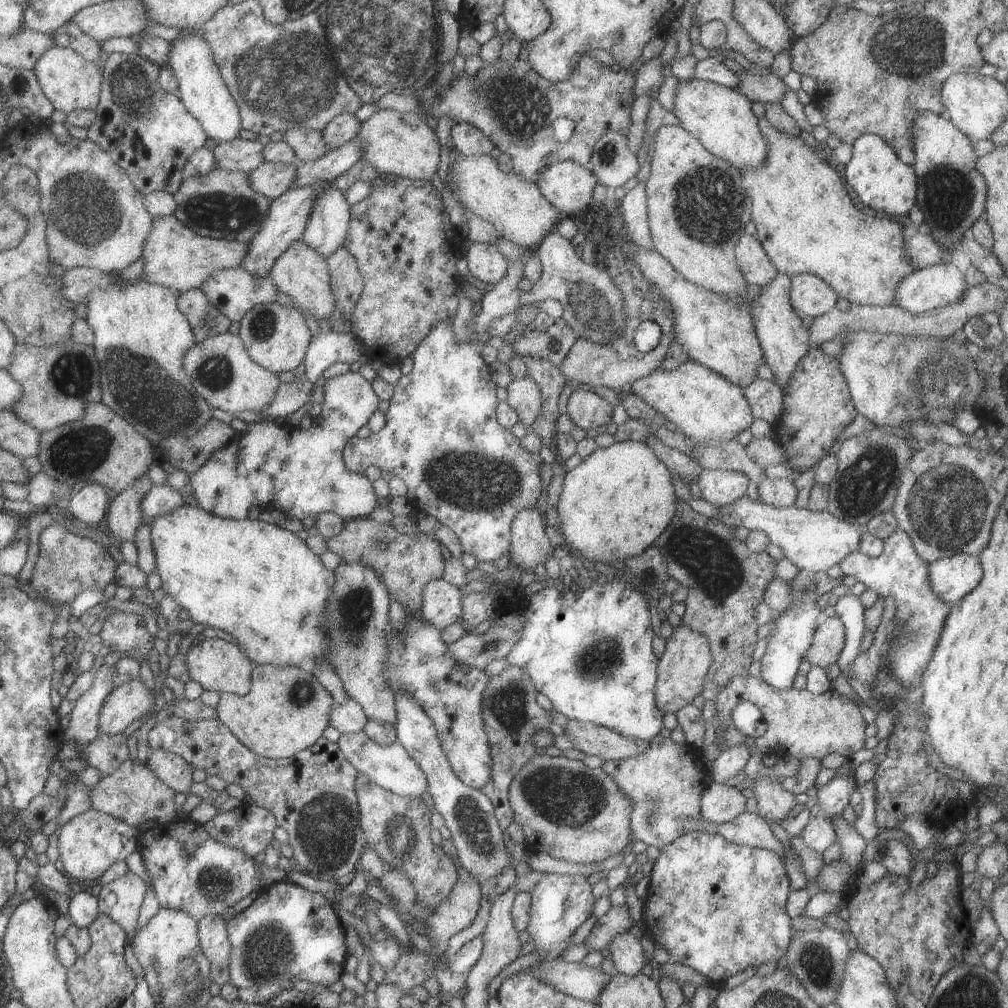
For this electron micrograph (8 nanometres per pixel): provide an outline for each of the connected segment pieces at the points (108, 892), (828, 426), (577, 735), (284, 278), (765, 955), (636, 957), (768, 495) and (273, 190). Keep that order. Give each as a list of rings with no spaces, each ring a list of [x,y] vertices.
[[[128,871],[120,878],[108,884],[102,884],[99,900],[99,912],[117,922],[131,943],[138,924],[138,912],[146,894],[147,883],[138,874]]]
[[[822,348],[810,349],[792,372],[788,386],[783,389],[784,410],[773,438],[780,442],[786,463],[798,474],[814,468],[831,451],[842,430],[854,422],[858,412],[851,397],[846,378],[840,370],[838,357],[826,356]]]
[[[570,719],[564,726],[564,734],[572,742],[573,748],[586,755],[598,756],[602,760],[624,760],[642,754],[650,742],[640,739],[624,738],[615,730]]]
[[[303,238],[292,242],[286,252],[276,259],[271,268],[271,277],[277,290],[288,294],[294,300],[294,304],[302,308],[303,314],[310,314],[316,321],[320,321],[327,320],[334,312],[336,299],[330,284],[327,260],[314,248],[310,248]]]
[[[700,830],[682,834],[666,844],[653,863],[650,886],[643,899],[643,932],[668,950],[671,962],[690,966],[705,976],[708,985],[723,986],[738,972],[749,967],[762,969],[767,962],[778,962],[786,956],[793,936],[792,918],[785,909],[791,882],[778,854],[768,849],[740,846],[728,842],[720,833]]]
[[[622,932],[622,934],[614,936],[609,948],[615,972],[628,976],[642,972],[642,967],[645,965],[644,948],[631,933]]]
[[[764,476],[762,482],[757,483],[758,498],[774,508],[786,508],[794,505],[798,488],[794,481],[788,478],[771,479]]]
[[[263,161],[258,168],[248,173],[248,182],[254,192],[269,199],[278,198],[296,182],[296,165]]]

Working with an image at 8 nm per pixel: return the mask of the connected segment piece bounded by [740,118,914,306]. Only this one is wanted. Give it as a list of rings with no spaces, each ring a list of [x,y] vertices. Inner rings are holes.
[[[761,118],[758,126],[768,146],[766,162],[758,168],[740,170],[740,186],[752,201],[752,218],[757,239],[778,272],[788,276],[810,273],[819,276],[852,305],[892,305],[898,284],[914,271],[904,252],[904,226],[888,218],[870,217],[859,211],[848,195],[845,181],[840,180],[836,169],[821,161],[814,148],[810,148],[800,136],[784,134],[776,130],[768,119]]]

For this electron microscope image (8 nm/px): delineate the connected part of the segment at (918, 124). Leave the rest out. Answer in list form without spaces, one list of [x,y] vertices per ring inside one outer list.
[[[932,111],[916,116],[912,132],[915,154],[912,168],[918,181],[917,205],[924,214],[923,222],[930,226],[932,238],[952,253],[985,211],[986,181],[975,167],[978,156],[974,142],[962,134],[947,115]]]

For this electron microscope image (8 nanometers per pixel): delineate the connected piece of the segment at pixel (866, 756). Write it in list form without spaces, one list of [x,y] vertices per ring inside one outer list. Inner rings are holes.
[[[862,749],[855,752],[850,758],[844,758],[844,764],[836,770],[834,778],[826,785],[817,786],[817,800],[822,808],[821,814],[827,818],[840,818],[849,806],[850,796],[858,788],[855,777],[851,772],[856,767],[868,760],[877,763],[878,759],[885,758],[885,755],[878,756],[873,750]]]

